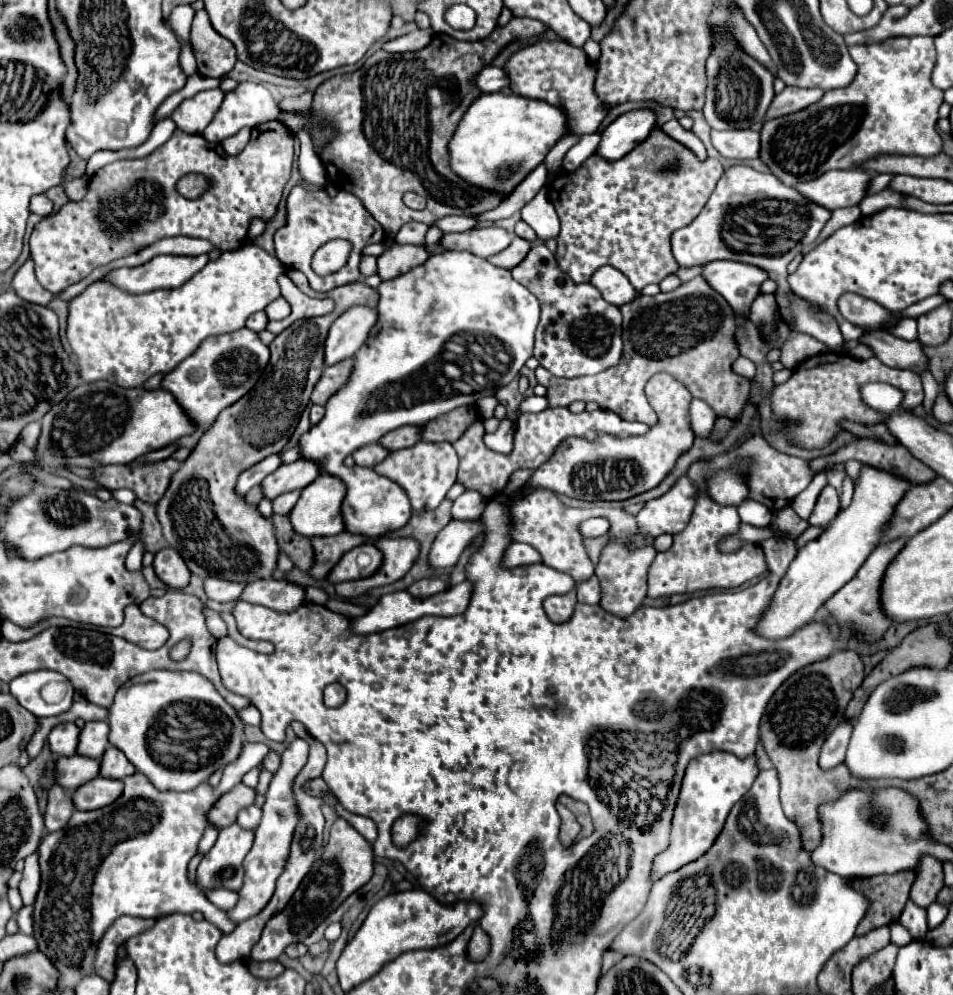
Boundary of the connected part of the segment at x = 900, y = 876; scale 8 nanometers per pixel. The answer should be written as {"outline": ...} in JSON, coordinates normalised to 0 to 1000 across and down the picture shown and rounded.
{"outline":[[[948,875],[939,879],[920,879],[914,883],[901,883],[899,893],[903,893],[912,904],[914,912],[899,932],[899,940],[908,940],[914,934],[935,930],[943,924],[952,904],[954,893],[960,885],[960,877]]]}

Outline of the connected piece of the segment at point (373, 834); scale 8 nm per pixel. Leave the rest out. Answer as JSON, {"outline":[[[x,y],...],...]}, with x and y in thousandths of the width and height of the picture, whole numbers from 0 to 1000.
{"outline":[[[360,815],[360,819],[358,819],[358,823],[362,823],[362,825],[366,825],[381,841],[385,841],[385,845],[388,847],[392,847],[397,841],[396,829],[389,825],[389,823],[385,823],[385,821],[379,821],[379,819],[370,819],[370,817],[366,817],[366,815]]]}

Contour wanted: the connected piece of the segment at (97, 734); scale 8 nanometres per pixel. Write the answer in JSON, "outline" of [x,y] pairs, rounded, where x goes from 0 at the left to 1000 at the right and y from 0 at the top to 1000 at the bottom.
{"outline":[[[95,725],[89,727],[83,739],[83,751],[81,757],[89,761],[108,761],[112,749],[114,749],[114,729],[112,725]]]}

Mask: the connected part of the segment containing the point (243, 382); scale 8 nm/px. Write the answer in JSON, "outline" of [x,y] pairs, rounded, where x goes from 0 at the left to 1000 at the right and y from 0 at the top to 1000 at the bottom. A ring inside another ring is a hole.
{"outline":[[[257,329],[247,335],[215,341],[200,359],[196,359],[179,375],[173,377],[169,389],[177,391],[188,401],[190,409],[207,427],[219,429],[234,411],[238,411],[263,393],[280,363],[282,349],[274,345],[268,333]]]}

